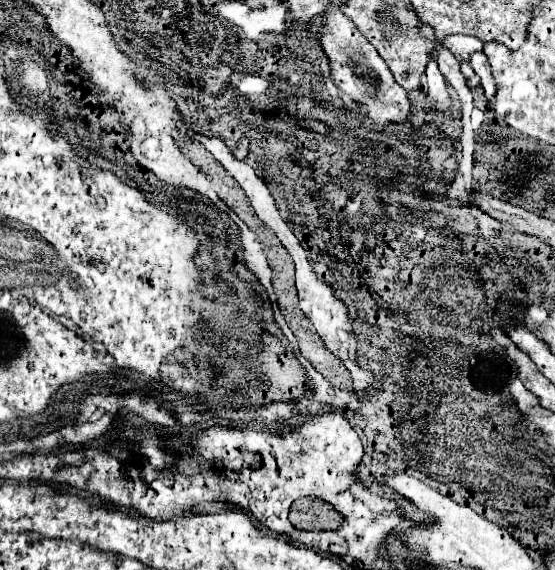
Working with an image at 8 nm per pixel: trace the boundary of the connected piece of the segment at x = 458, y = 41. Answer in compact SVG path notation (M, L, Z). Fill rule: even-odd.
M452 35L452 37L446 37L446 39L444 39L444 45L446 45L456 57L468 59L470 53L480 51L484 43L482 43L480 39L476 39L476 37L470 37L470 35Z

